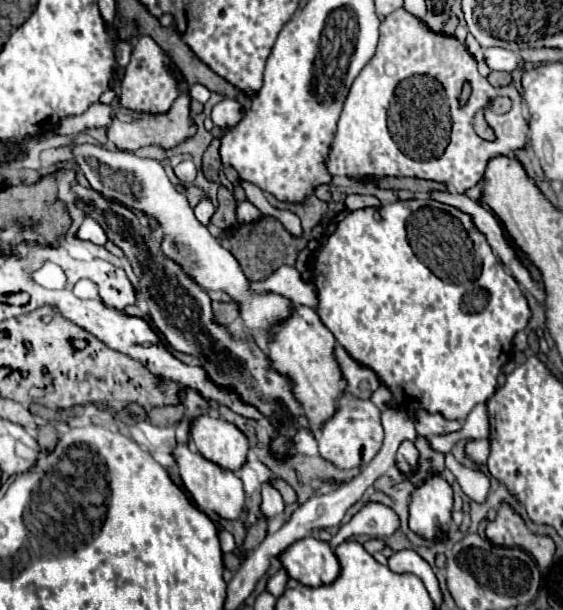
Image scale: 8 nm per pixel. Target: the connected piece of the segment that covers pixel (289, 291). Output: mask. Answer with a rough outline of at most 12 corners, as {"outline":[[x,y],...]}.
{"outline":[[281,265],[269,279],[253,283],[257,295],[275,293],[317,307],[317,291],[299,271]]}

